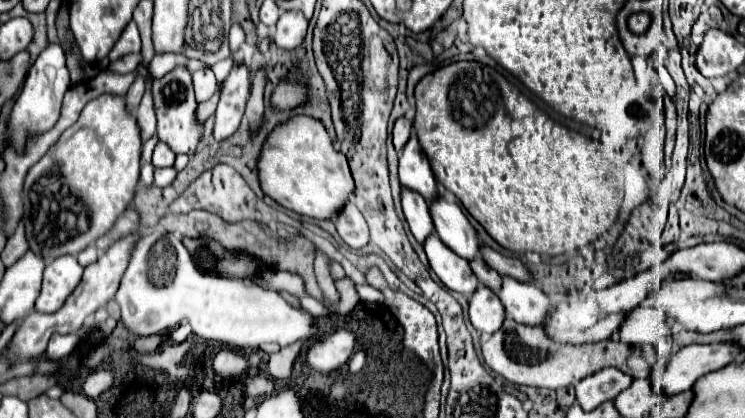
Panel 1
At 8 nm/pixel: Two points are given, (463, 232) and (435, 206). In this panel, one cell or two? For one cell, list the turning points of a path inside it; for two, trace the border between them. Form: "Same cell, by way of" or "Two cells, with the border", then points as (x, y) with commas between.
Same cell, by way of (453, 219)

